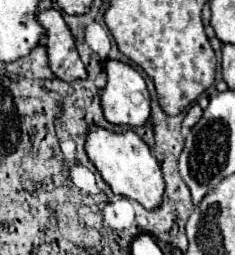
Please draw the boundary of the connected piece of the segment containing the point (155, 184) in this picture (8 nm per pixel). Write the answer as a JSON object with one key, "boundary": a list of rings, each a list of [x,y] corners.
{"boundary":[[[96,126],[96,130],[92,130],[92,134],[88,134],[86,152],[114,194],[132,198],[132,200],[140,202],[146,210],[158,210],[162,206],[166,182],[164,182],[160,164],[154,158],[150,146],[136,132],[128,130],[124,134],[116,134],[116,132]]]}

